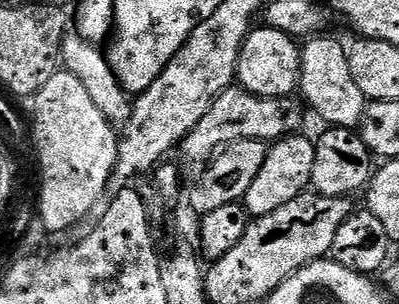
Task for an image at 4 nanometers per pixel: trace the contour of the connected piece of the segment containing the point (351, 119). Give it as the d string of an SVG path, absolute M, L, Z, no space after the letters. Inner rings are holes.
M320 34L303 45L304 66L300 69L299 95L304 95L309 106L317 112L328 126L355 129L363 124L366 115L366 101L358 82L350 75L348 49L342 43L331 40L328 34Z

